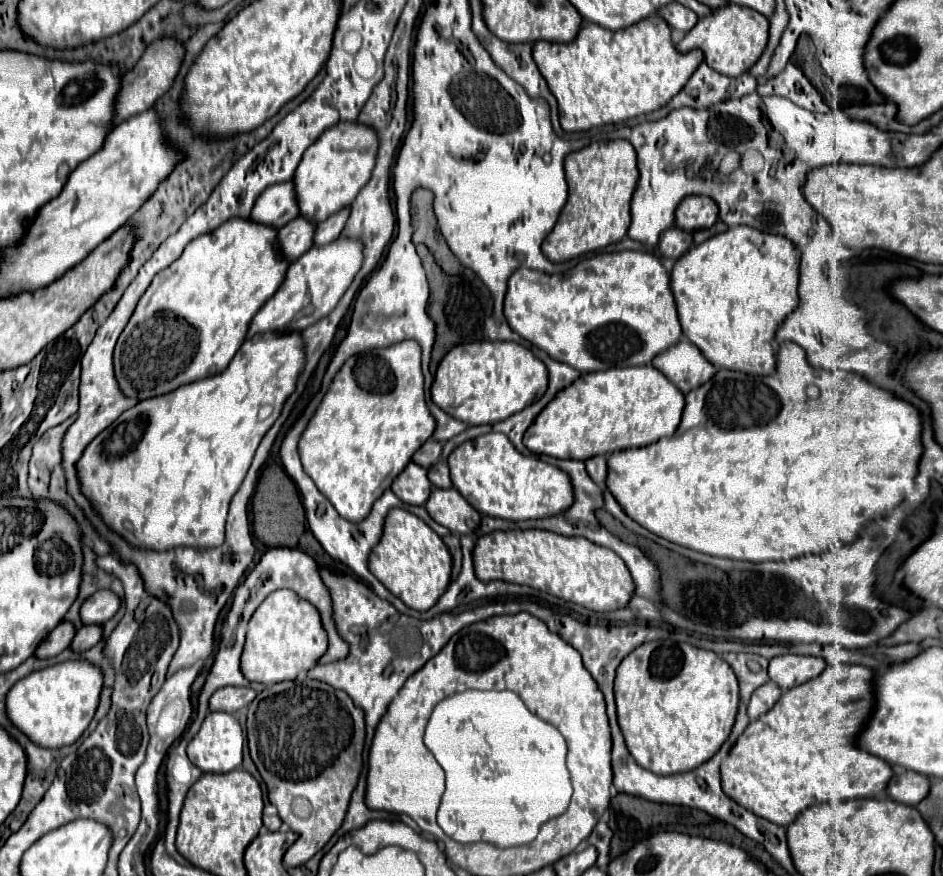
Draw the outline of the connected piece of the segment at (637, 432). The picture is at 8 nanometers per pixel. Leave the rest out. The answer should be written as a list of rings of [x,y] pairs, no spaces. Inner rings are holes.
[[[640,365],[640,367],[624,367],[620,371],[596,371],[596,373],[582,373],[572,387],[560,391],[554,403],[550,403],[542,413],[540,419],[528,429],[524,435],[524,445],[538,455],[550,455],[556,459],[580,459],[586,461],[596,455],[610,455],[616,449],[630,449],[630,447],[644,447],[656,443],[656,439],[670,437],[684,413],[684,393],[680,393],[674,383],[660,373],[654,365]]]

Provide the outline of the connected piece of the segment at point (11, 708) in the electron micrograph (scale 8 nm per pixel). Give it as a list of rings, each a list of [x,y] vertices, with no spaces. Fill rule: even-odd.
[[[74,659],[50,665],[30,673],[10,689],[6,697],[8,717],[20,731],[42,747],[72,745],[88,729],[100,703],[102,685],[104,673],[90,661]]]

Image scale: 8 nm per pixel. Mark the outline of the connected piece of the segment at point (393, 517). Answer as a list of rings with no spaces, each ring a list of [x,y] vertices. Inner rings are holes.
[[[400,507],[392,509],[386,517],[382,539],[372,549],[368,565],[376,579],[392,591],[392,595],[402,599],[414,611],[428,611],[434,607],[452,581],[452,555],[444,541],[420,517]]]

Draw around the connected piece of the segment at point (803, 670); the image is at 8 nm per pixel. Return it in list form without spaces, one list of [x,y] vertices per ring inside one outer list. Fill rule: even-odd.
[[[782,655],[770,661],[768,673],[770,679],[782,689],[794,689],[814,677],[818,677],[826,669],[826,661],[822,657],[804,657],[804,655]]]

